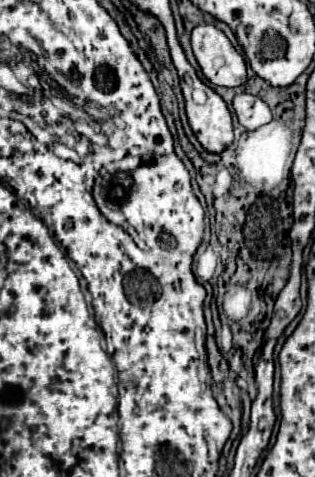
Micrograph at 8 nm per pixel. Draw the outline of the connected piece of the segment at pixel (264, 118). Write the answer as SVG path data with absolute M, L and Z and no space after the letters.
M236 96L232 106L238 122L246 130L256 130L262 124L268 124L272 120L270 108L258 96Z

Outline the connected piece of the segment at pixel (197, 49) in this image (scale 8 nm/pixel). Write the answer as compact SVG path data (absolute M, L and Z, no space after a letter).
M200 24L192 30L190 44L202 74L212 84L242 86L246 82L246 62L222 30L212 24Z

